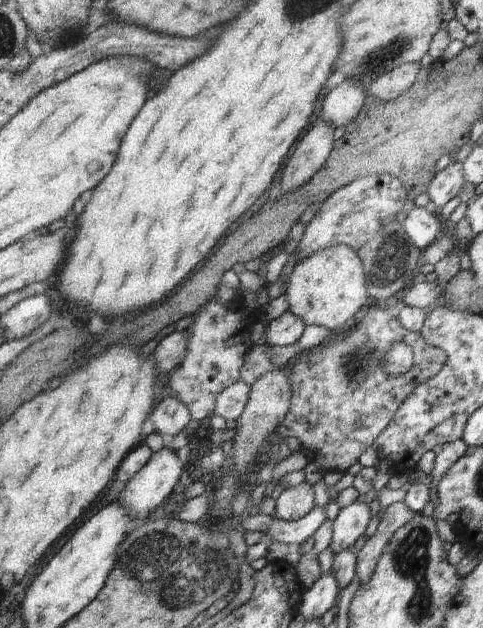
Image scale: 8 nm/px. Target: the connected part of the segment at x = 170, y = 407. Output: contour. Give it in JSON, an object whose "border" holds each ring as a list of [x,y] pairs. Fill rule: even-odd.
{"border":[[[174,396],[162,400],[150,419],[154,424],[154,431],[165,439],[176,436],[184,428],[188,429],[194,425],[188,406]]]}

